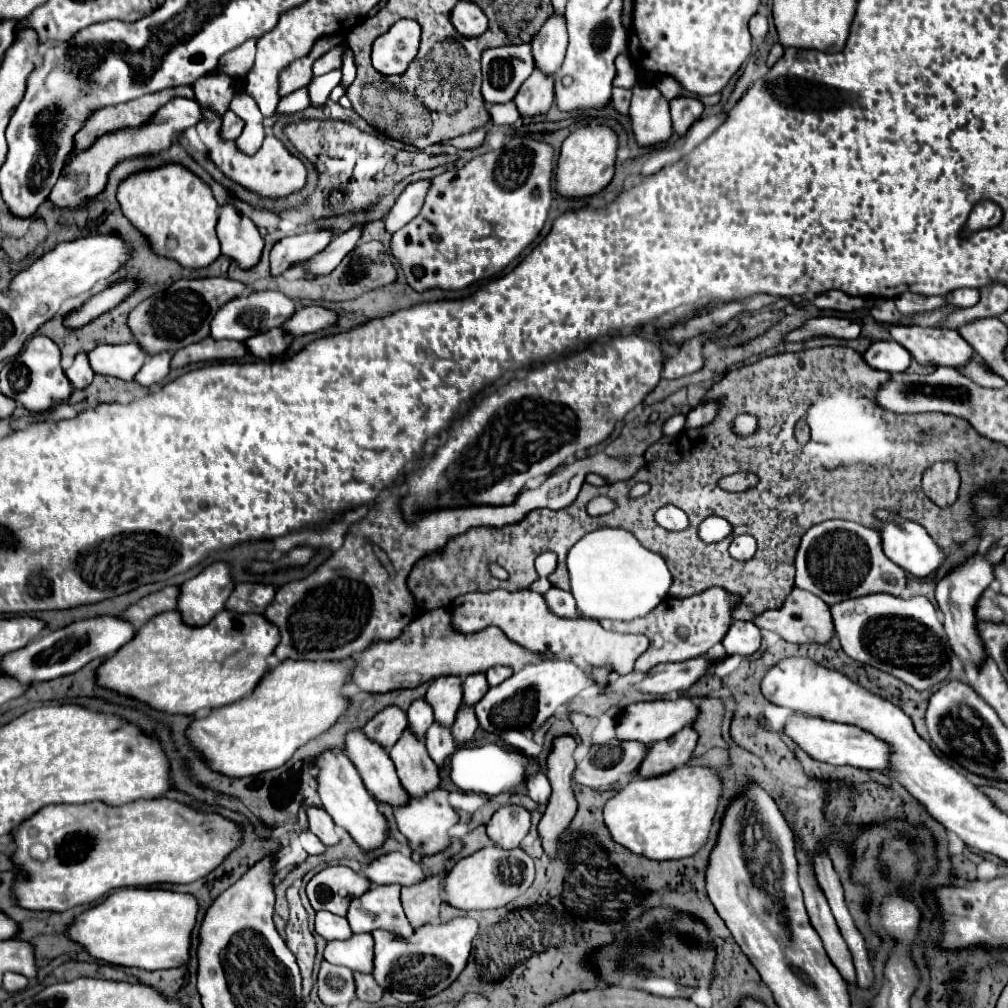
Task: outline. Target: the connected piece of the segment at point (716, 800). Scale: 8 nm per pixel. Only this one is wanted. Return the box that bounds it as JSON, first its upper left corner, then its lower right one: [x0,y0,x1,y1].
[604,765,722,861]

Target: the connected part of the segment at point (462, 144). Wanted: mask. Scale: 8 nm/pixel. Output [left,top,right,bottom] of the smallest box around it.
[446,123,490,149]

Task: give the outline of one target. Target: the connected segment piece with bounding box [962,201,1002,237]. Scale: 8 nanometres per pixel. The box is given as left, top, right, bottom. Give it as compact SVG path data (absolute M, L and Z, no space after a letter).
M984 201L984 203L978 205L978 209L974 209L970 213L968 221L964 223L962 237L968 237L974 231L984 229L984 227L994 227L996 223L1000 223L1000 219L1002 219L1002 209L992 201Z

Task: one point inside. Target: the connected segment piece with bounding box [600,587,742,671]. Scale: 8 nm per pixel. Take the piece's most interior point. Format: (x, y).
(679, 629)

